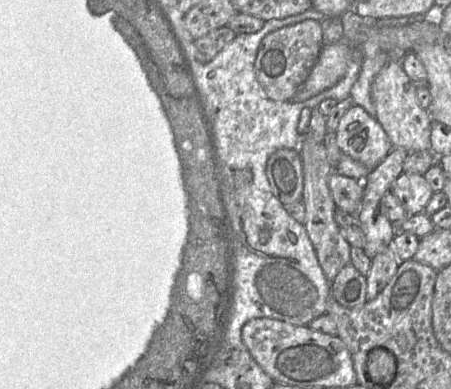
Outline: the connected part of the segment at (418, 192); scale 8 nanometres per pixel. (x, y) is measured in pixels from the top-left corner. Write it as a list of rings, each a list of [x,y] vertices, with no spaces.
[[[403,172],[393,183],[391,191],[409,214],[419,214],[430,201],[434,191],[424,175]]]

